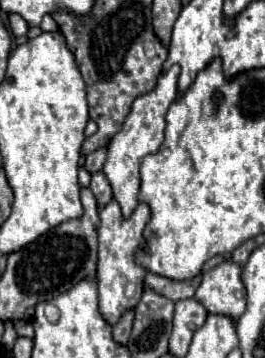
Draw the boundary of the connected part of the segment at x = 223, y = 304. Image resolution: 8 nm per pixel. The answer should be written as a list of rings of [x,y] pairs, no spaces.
[[[231,259],[201,275],[201,283],[193,295],[207,313],[239,321],[245,311],[245,285],[241,281],[241,267]]]

